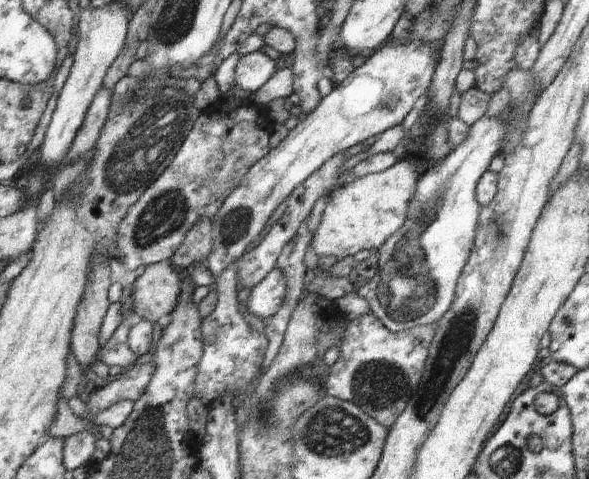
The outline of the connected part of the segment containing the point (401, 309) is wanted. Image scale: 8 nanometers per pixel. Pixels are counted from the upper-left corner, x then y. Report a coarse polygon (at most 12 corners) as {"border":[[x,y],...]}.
{"border":[[505,106],[422,166],[377,273],[312,279],[356,293],[392,332],[450,310],[475,239],[476,185],[514,115]]}

